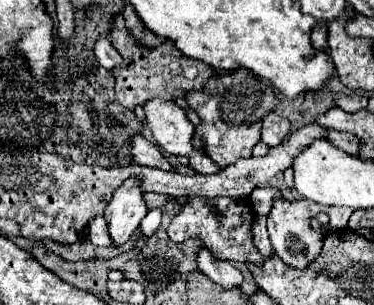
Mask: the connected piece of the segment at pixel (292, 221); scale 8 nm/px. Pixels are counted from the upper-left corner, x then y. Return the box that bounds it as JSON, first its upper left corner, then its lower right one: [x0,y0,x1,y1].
[267,199,323,269]

